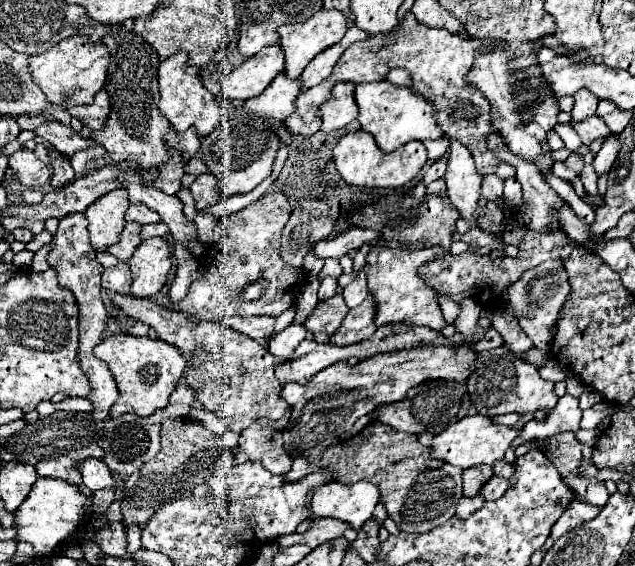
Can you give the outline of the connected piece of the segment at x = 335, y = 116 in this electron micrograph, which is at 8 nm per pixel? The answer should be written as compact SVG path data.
M339 82L331 90L331 98L319 108L321 130L333 132L357 118L357 104L353 98L353 82Z

